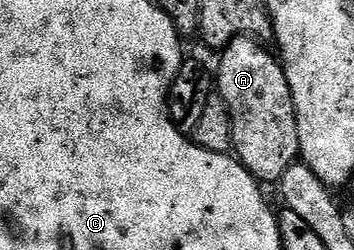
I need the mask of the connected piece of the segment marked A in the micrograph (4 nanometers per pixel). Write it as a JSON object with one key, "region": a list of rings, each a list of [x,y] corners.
{"region":[[[238,35],[221,48],[222,60],[216,71],[216,94],[223,99],[230,114],[231,145],[239,163],[259,184],[277,184],[299,158],[296,109],[292,89],[275,52],[261,47],[252,35]]]}

